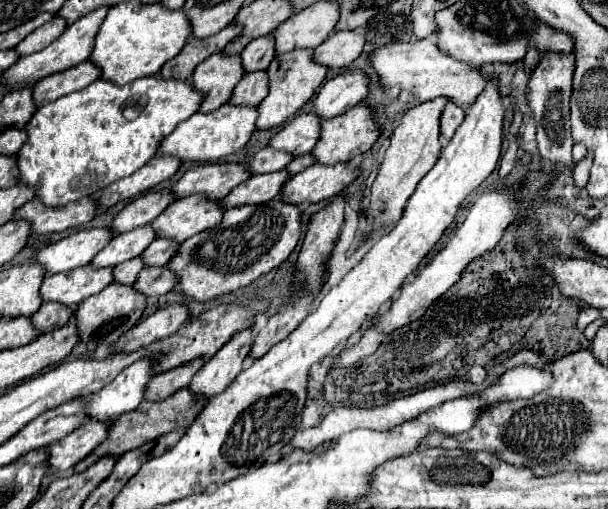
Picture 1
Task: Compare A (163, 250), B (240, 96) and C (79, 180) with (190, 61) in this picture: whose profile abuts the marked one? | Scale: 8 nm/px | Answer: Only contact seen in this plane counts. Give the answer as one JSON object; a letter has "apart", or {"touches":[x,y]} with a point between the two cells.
{"A":"apart","B":"apart","C":{"touches":[172,78]}}

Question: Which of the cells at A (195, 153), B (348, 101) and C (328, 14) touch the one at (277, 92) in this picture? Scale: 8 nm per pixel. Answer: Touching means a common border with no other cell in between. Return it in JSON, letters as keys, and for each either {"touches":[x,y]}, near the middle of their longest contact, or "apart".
{"A":{"touches":[257,118]},"B":{"touches":[318,89]},"C":{"touches":[295,49]}}

